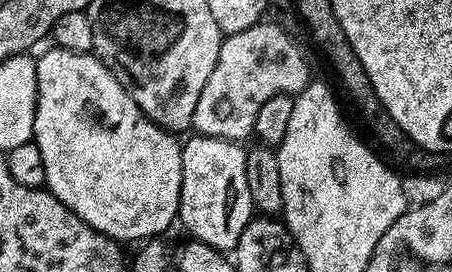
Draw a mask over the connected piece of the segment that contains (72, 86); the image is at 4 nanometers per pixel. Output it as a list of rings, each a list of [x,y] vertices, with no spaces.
[[[51,47],[45,51],[41,57],[35,58],[36,63],[36,118],[34,119],[34,131],[32,136],[35,140],[38,151],[42,151],[42,164],[46,167],[46,188],[59,199],[59,201],[78,219],[82,219],[90,227],[94,227],[98,232],[105,233],[117,243],[124,241],[136,241],[143,243],[149,239],[159,238],[160,233],[164,233],[171,227],[172,221],[177,220],[180,212],[180,192],[182,191],[182,155],[180,154],[182,145],[173,134],[144,116],[143,111],[130,99],[130,95],[114,79],[114,75],[100,62],[99,57],[92,53],[79,53],[78,51],[66,51],[59,47]]]

